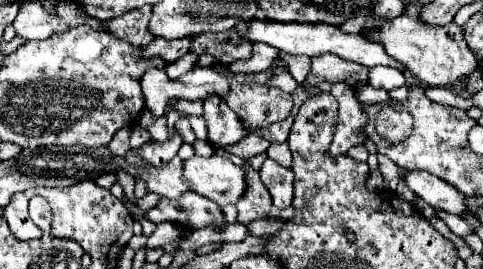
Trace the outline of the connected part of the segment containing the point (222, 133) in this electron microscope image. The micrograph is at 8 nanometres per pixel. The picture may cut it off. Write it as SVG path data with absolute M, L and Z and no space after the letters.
M209 96L205 100L203 118L207 122L209 142L215 146L229 146L247 136L243 122L233 114L233 110L219 96Z

